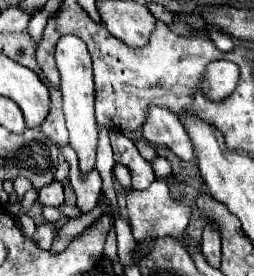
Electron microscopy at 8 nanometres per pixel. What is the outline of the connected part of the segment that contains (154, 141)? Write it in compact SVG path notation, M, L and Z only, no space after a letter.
M153 107L153 111L149 111L149 123L143 127L143 139L151 145L165 145L189 165L197 165L197 155L187 131L179 119L163 107Z

